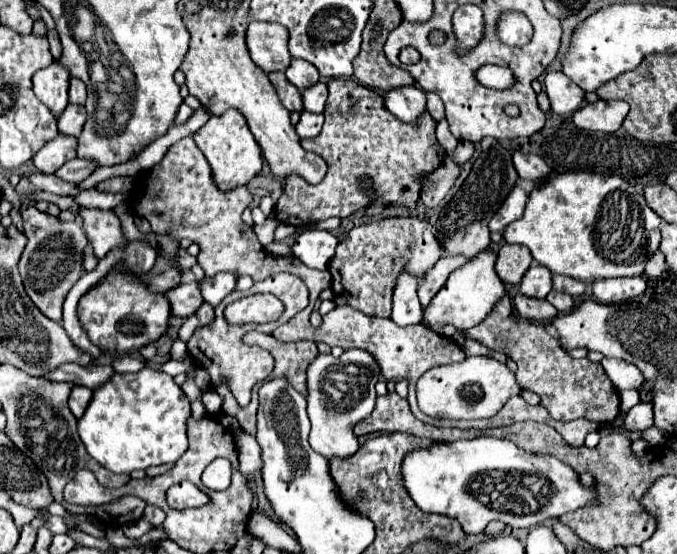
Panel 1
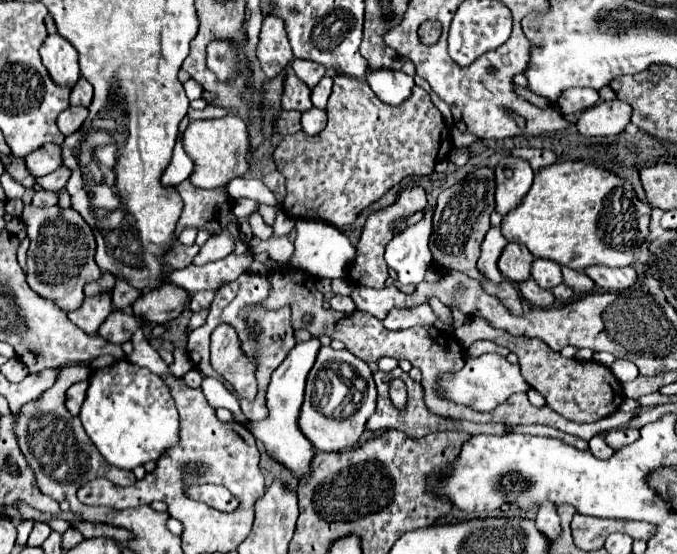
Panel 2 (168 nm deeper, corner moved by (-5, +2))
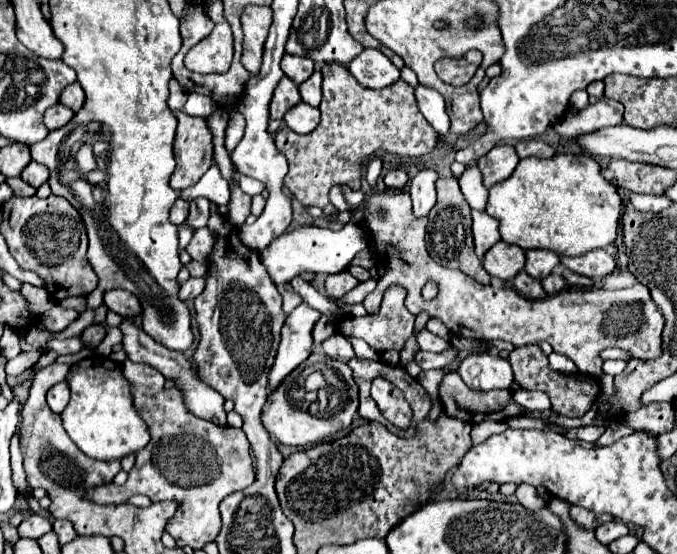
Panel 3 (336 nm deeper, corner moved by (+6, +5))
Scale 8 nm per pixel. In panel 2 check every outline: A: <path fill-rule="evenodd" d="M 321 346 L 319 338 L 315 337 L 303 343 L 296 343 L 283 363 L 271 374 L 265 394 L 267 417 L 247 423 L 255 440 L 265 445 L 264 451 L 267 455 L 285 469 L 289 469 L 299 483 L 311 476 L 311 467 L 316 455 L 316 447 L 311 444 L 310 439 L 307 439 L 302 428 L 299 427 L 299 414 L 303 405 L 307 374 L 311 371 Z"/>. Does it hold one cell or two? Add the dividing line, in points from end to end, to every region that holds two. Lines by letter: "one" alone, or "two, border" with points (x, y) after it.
A: one

